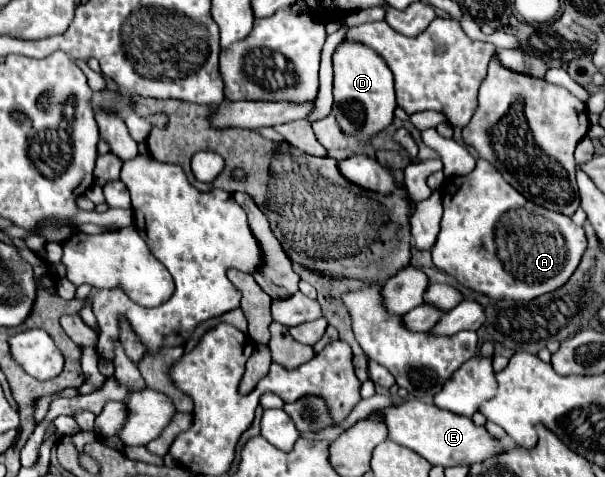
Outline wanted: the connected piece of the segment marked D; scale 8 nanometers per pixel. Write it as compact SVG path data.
M342 40L334 54L334 106L332 112L344 134L356 136L358 140L366 142L376 132L384 130L392 118L396 108L396 94L394 94L394 78L384 62L370 46L362 46L356 40Z

